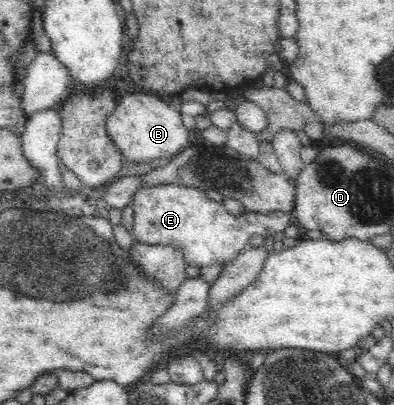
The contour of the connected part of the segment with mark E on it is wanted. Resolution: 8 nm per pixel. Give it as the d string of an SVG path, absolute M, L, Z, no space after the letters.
M159 184L140 188L132 198L133 232L138 243L172 246L182 252L186 266L202 268L211 264L223 264L223 268L240 256L253 235L264 238L283 232L296 219L292 211L257 213L246 211L234 215L223 203L208 198L206 191L196 187Z

